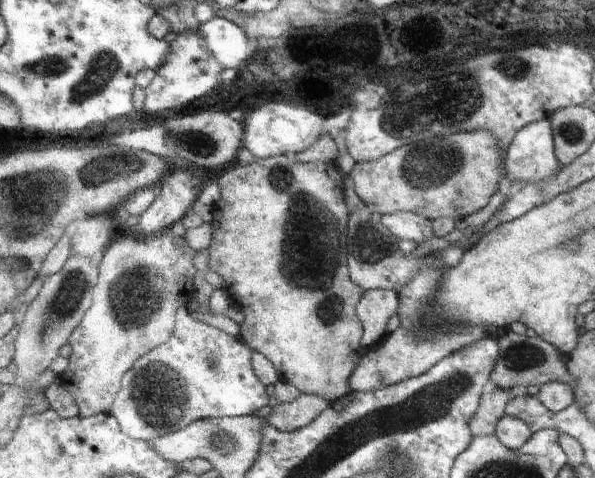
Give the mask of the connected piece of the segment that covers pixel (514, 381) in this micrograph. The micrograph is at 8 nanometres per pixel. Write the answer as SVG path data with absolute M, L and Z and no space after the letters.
M506 329L504 336L498 339L499 360L495 364L491 379L500 390L512 392L525 391L528 386L542 386L550 382L562 382L574 387L574 378L568 372L567 363L560 359L560 352L543 337L530 337L526 333L518 334Z

